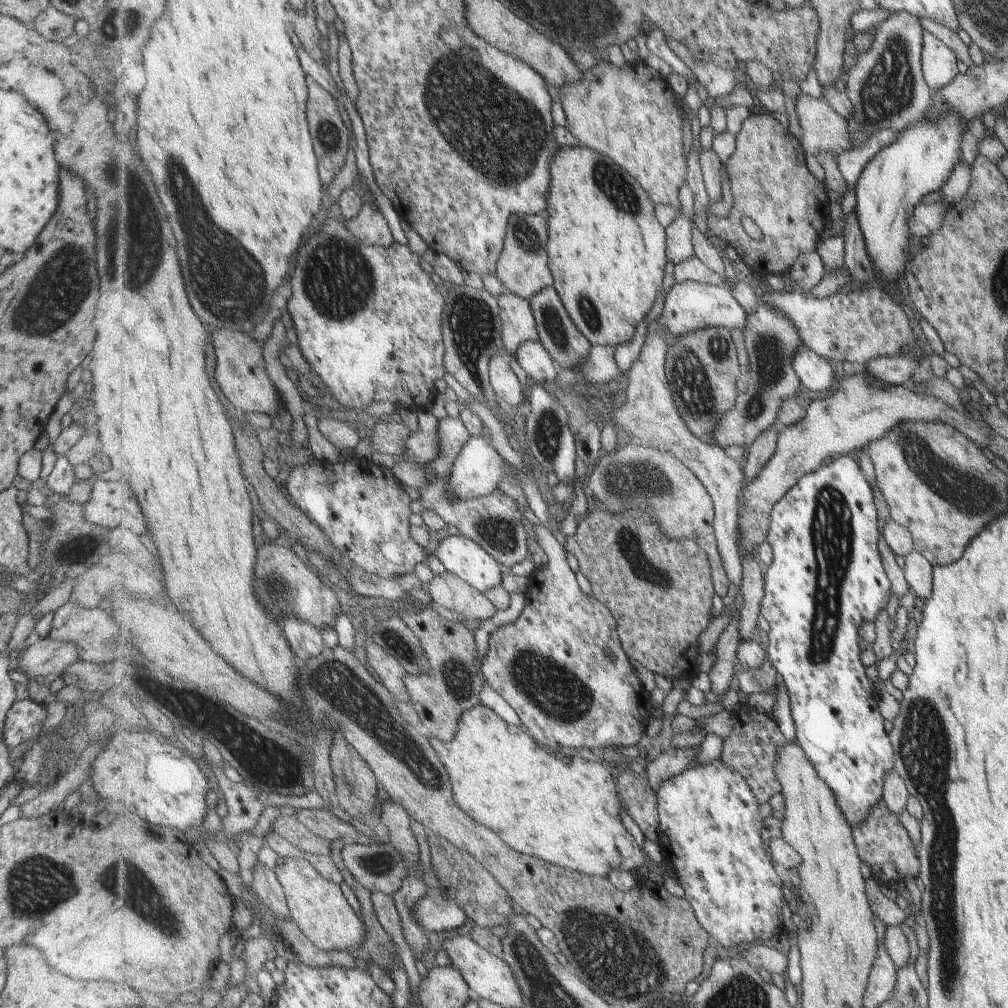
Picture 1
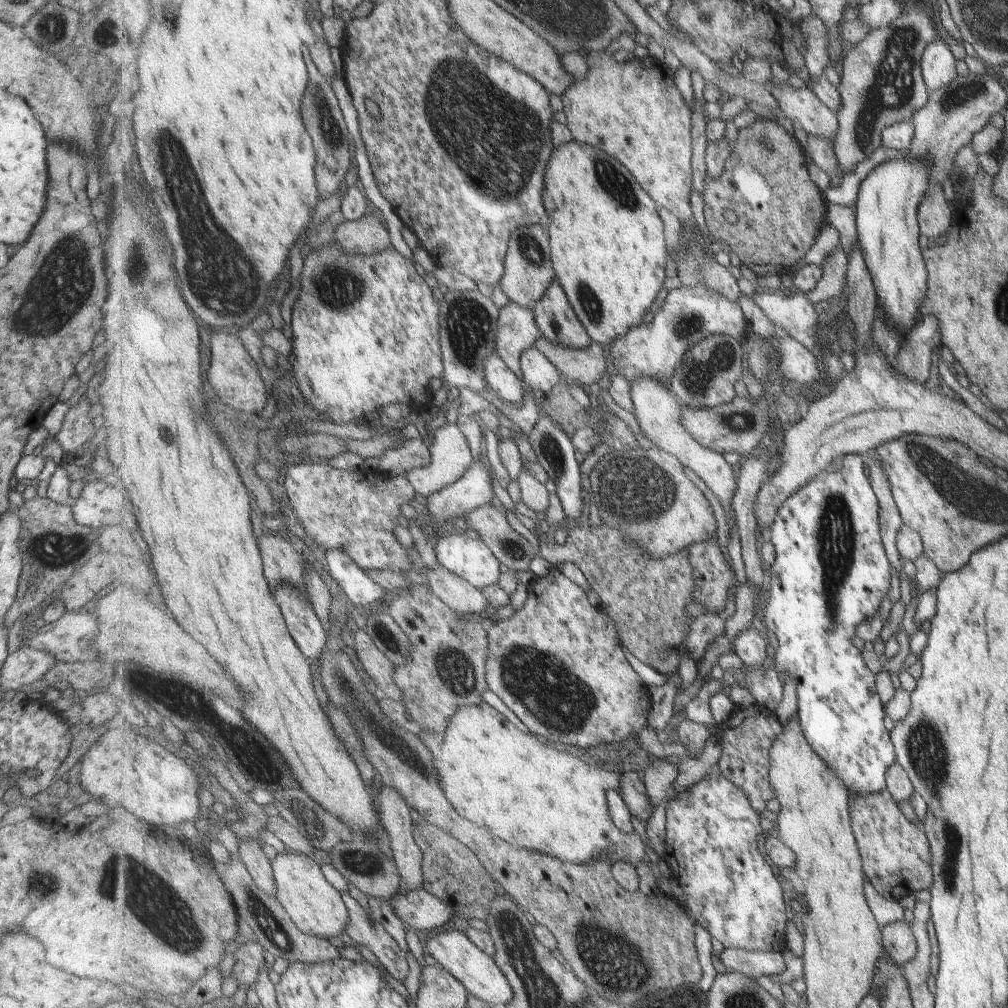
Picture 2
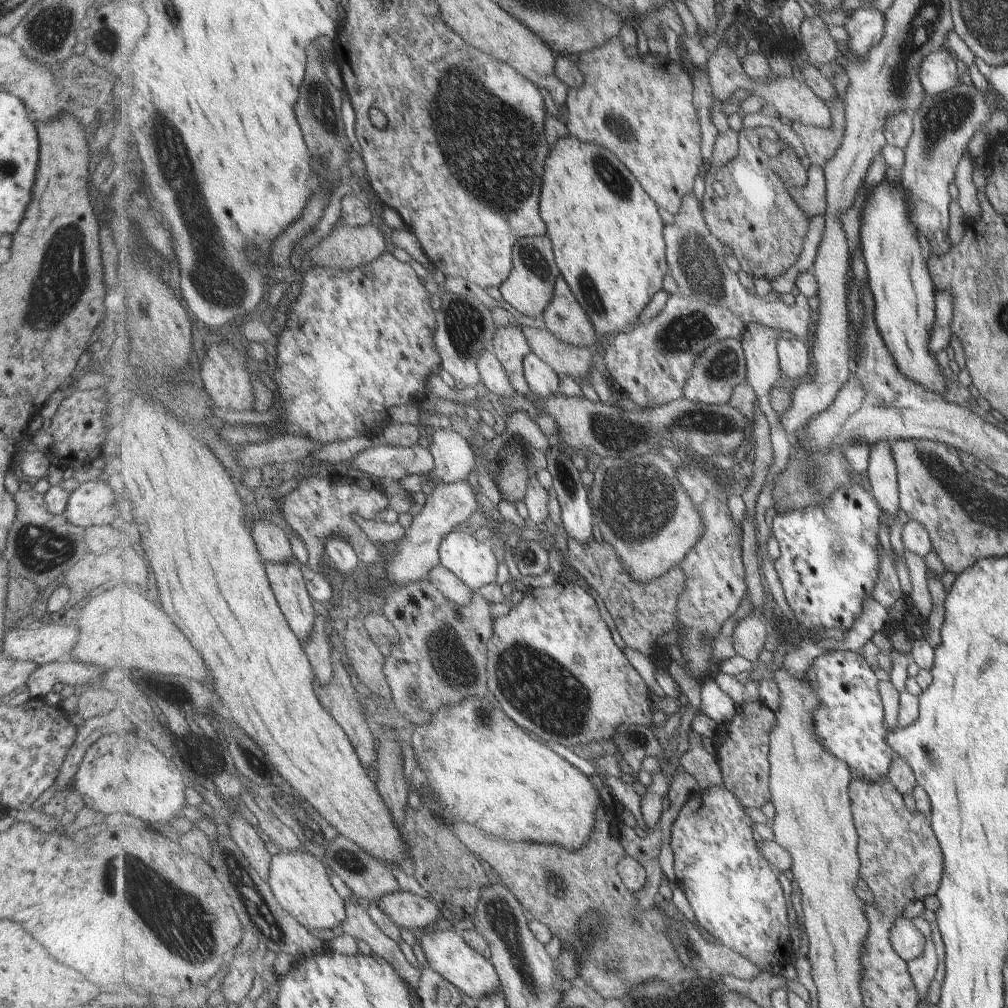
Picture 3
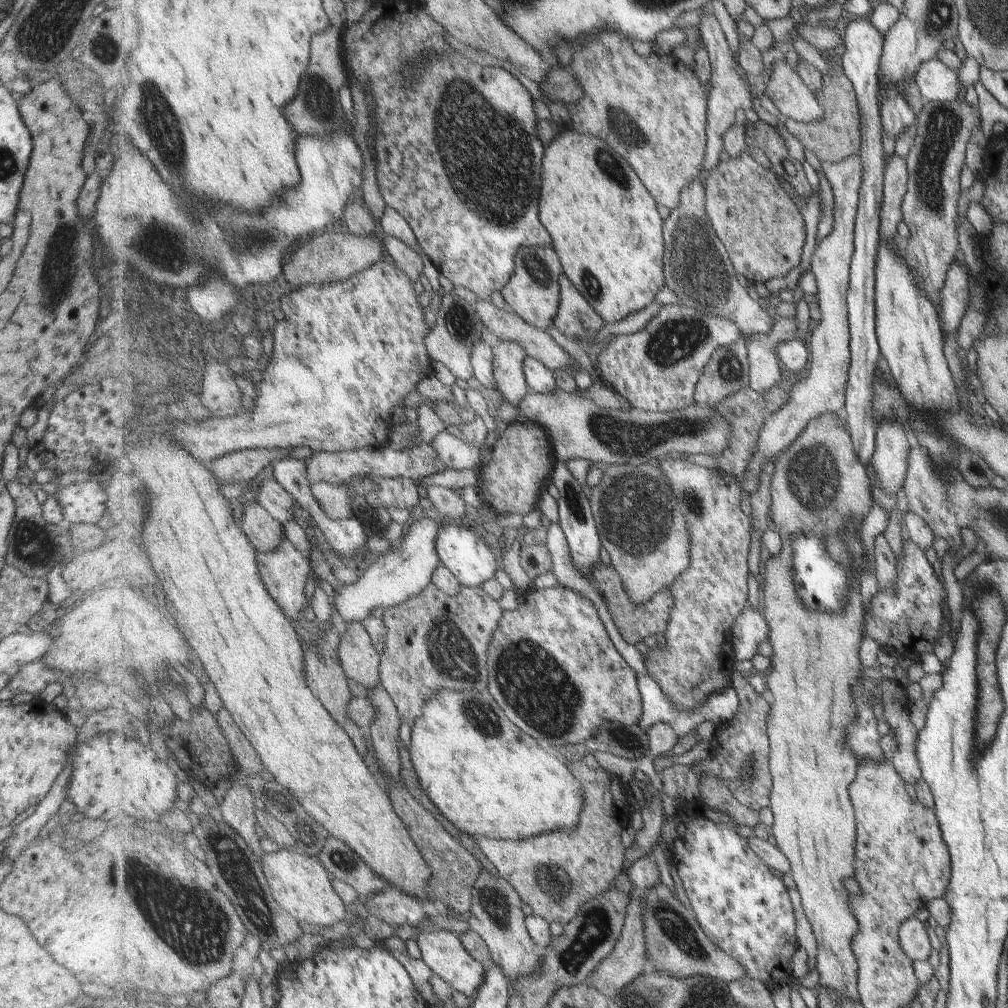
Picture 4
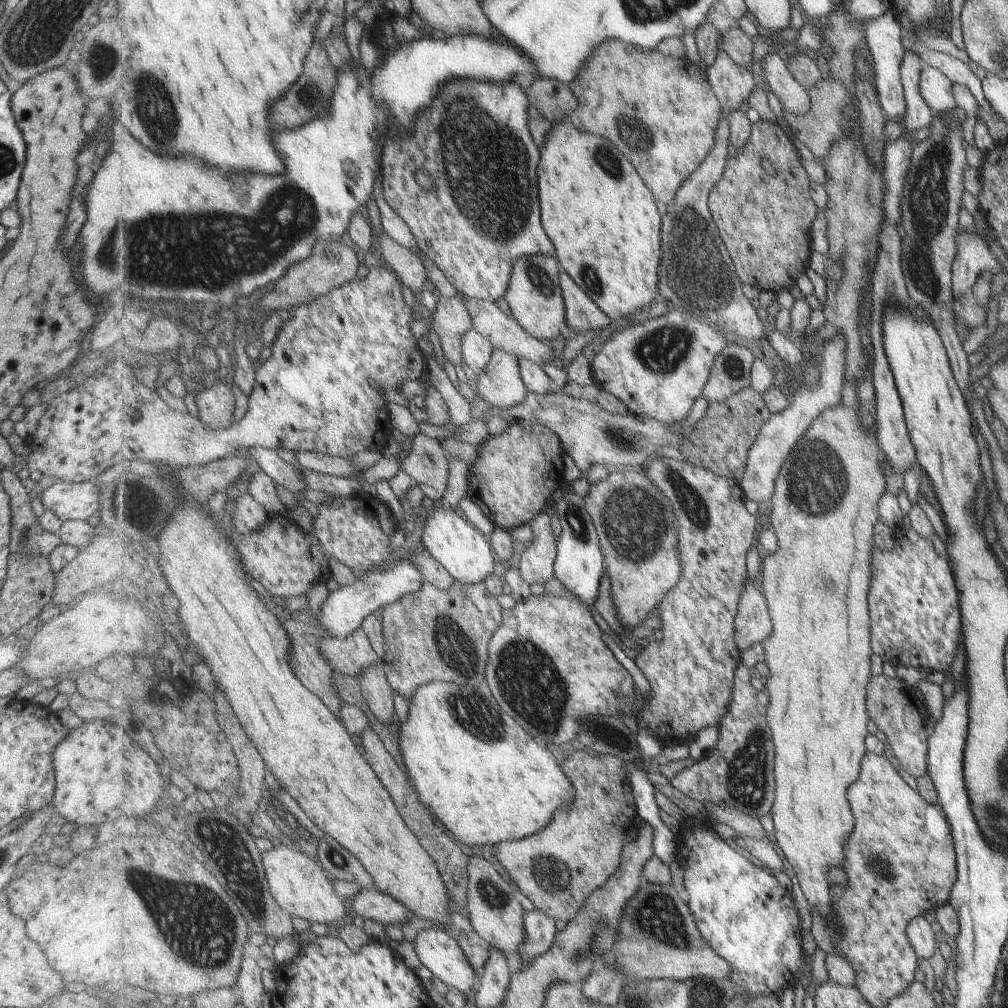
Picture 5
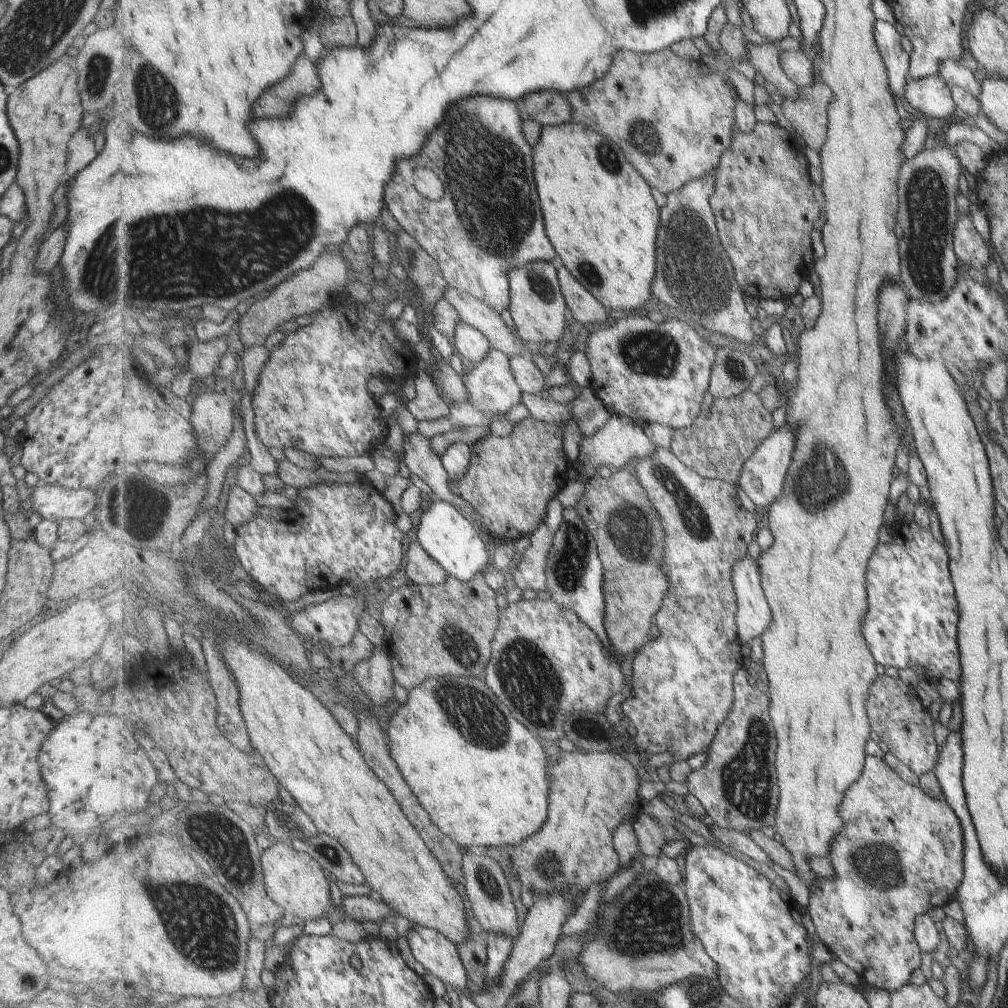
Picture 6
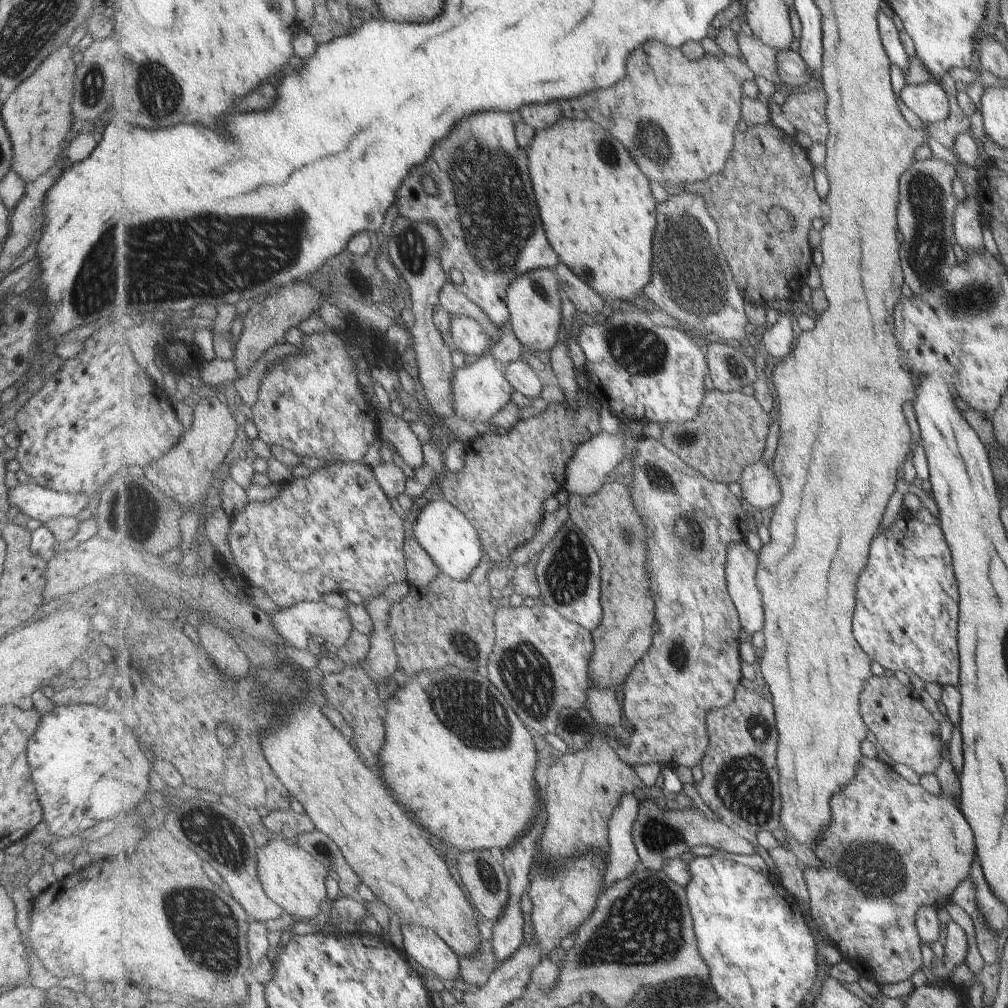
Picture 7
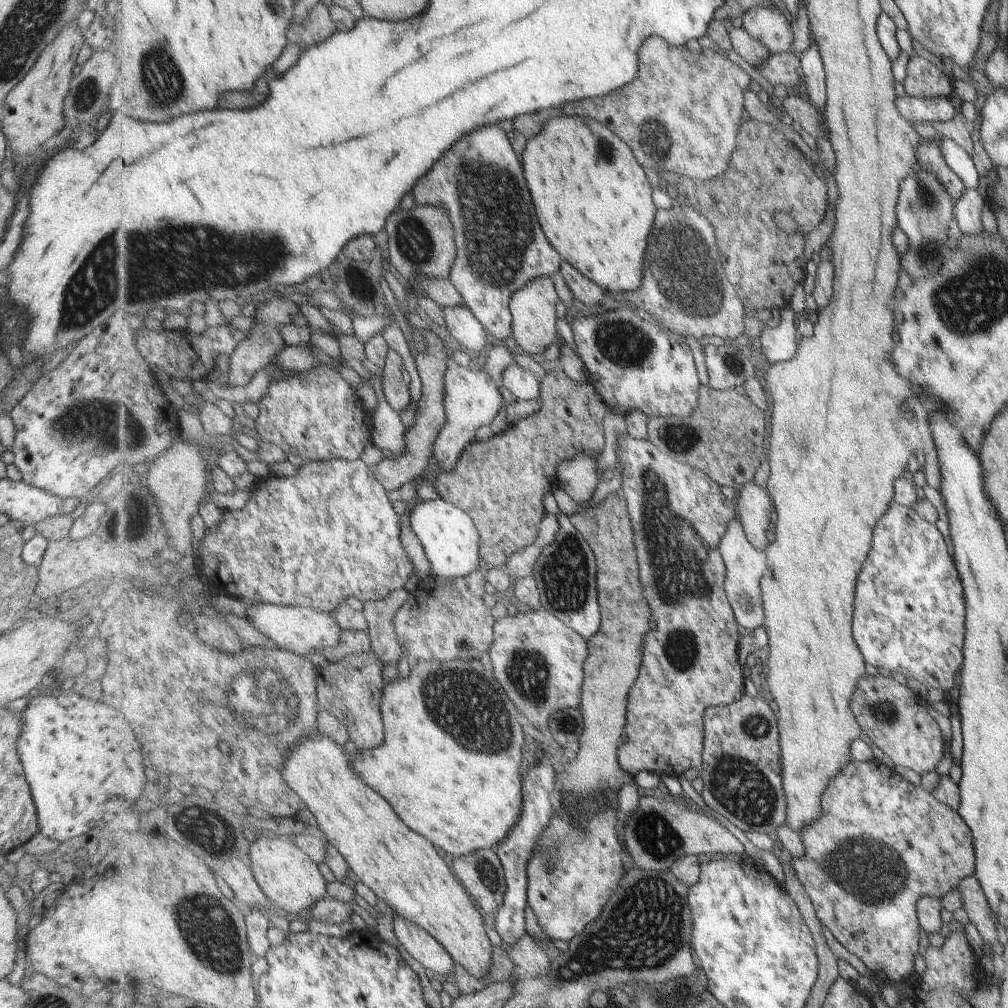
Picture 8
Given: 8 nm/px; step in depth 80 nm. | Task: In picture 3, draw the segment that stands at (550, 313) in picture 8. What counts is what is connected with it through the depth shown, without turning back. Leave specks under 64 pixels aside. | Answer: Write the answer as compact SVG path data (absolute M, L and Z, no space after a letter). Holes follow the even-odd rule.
M519 238L513 248L513 270L499 288L502 298L519 313L531 318L543 318L556 294L556 284L562 272L553 256L549 238Z

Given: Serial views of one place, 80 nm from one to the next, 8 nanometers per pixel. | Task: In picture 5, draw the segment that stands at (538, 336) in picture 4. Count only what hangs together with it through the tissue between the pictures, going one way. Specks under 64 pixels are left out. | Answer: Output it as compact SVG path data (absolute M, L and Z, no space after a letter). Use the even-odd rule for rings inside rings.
M465 297L464 305L471 315L475 328L486 336L495 349L506 350L519 359L529 359L541 365L551 358L551 349L541 339L531 336L514 319L507 316L497 303Z

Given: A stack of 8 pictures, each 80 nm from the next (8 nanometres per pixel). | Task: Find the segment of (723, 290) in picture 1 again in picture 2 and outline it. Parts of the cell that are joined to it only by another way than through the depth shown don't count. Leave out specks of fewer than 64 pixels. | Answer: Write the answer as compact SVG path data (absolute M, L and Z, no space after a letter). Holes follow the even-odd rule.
M681 285L666 296L664 305L652 322L642 322L641 326L633 326L627 332L627 336L618 336L613 344L607 347L613 361L611 371L624 377L629 384L641 376L653 376L671 386L675 370L680 369L681 362L684 362L693 346L701 344L713 334L727 334L743 341L748 329L743 310L737 302L729 301L725 296L704 285Z

